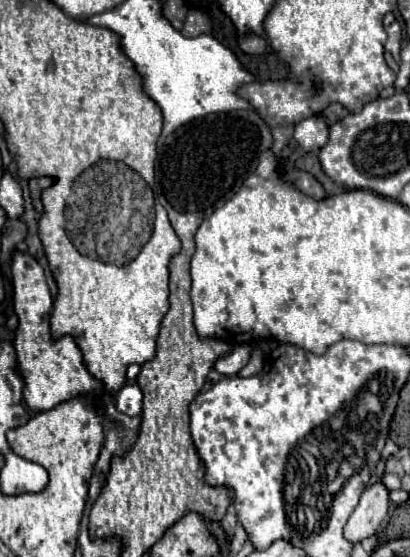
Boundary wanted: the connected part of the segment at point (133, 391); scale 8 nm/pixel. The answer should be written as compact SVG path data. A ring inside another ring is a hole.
M125 384L119 394L115 396L115 408L127 416L139 416L141 414L141 390L137 384Z

